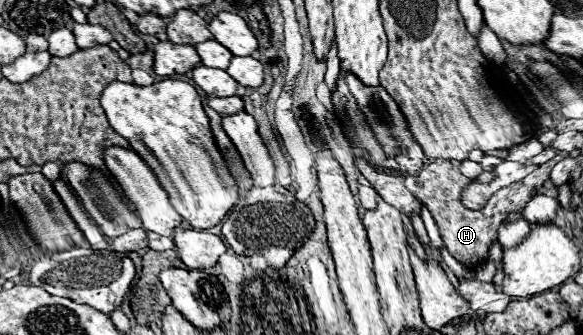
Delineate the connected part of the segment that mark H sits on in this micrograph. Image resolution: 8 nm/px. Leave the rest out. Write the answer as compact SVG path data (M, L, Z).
M555 154L553 160L541 164L539 168L535 168L531 174L527 174L521 182L515 182L507 188L497 190L481 210L469 210L463 206L461 202L461 192L465 190L470 180L461 174L457 166L454 166L449 160L435 160L427 166L421 168L421 172L417 176L407 176L405 178L405 186L413 192L413 196L417 200L421 200L431 216L437 222L437 228L441 232L441 238L445 242L445 248L451 252L451 256L455 260L459 260L461 264L465 264L467 268L481 264L487 258L489 246L493 240L497 240L497 228L501 226L501 222L509 216L509 214L521 214L525 204L541 190L541 186L545 184L545 180L549 180L551 168L563 158L563 154Z

